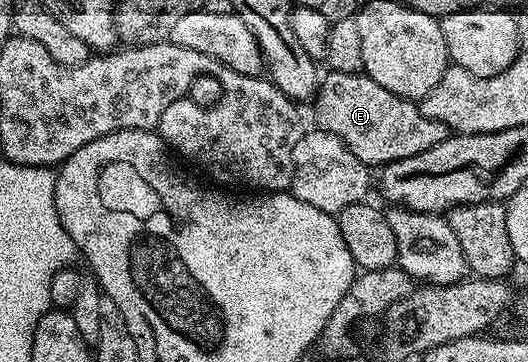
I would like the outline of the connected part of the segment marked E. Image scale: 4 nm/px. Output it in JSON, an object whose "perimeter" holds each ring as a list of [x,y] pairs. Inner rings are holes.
{"perimeter":[[[328,72],[315,90],[314,124],[329,135],[337,135],[361,163],[368,167],[382,167],[397,159],[409,159],[409,155],[421,155],[429,147],[437,147],[449,135],[446,125],[429,119],[414,100],[385,91],[381,83],[373,83],[367,74]]]}

